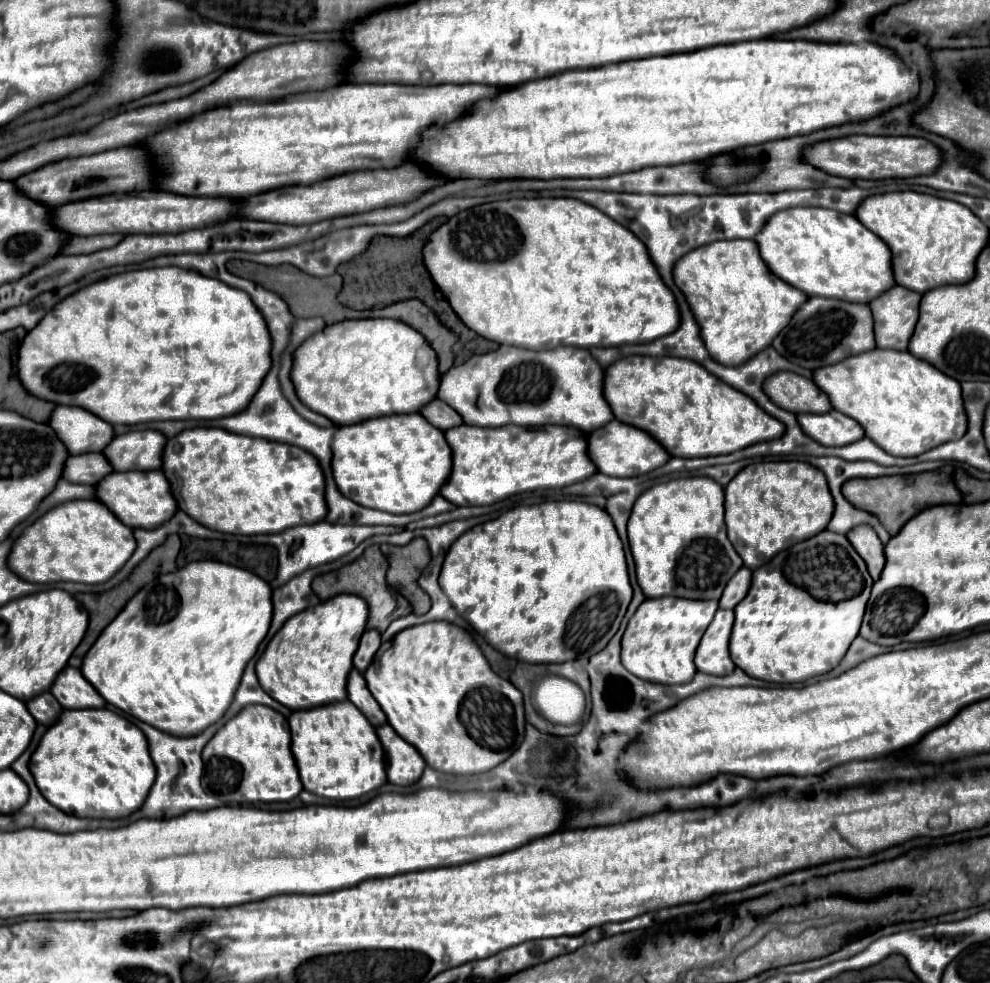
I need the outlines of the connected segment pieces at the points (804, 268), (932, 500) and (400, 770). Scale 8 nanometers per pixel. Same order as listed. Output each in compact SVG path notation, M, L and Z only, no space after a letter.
M825 208L783 210L769 218L755 242L773 274L807 296L869 304L897 284L887 244L849 214Z
M951 466L939 468L935 472L923 472L913 476L879 476L879 478L853 478L843 484L843 496L855 506L865 508L867 512L873 512L885 530L895 536L903 524L919 514L921 510L935 506L935 504L957 504L961 502L961 496L951 480Z
M389 724L377 728L377 736L387 752L387 778L391 784L397 786L409 786L415 784L423 770L425 770L425 760L413 748L409 742L405 742Z

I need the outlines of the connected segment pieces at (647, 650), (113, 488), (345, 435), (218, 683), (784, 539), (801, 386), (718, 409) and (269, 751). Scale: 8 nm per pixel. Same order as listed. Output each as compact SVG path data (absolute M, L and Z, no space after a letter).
M647 598L629 620L623 634L621 664L635 676L661 682L661 684L685 684L697 674L693 664L695 650L707 626L711 624L719 605L717 600L691 600L687 598Z
M161 470L111 472L97 484L97 498L107 508L111 508L115 516L121 516L121 522L131 528L157 528L165 524L165 520L171 520L173 512L179 510L173 494L169 492L169 480L165 480L165 474Z
M393 414L341 426L331 450L341 494L365 508L391 514L413 514L429 506L451 476L451 448L443 432L421 414Z
M197 560L143 586L101 632L87 652L81 672L113 706L175 736L195 736L217 722L235 698L247 662L257 654L273 618L273 590L257 574L217 562Z
M799 460L757 462L743 468L725 486L727 535L745 566L755 570L777 552L825 530L833 516L833 498L825 474Z
M777 372L769 376L763 390L777 406L793 414L827 414L833 410L829 396L817 388L813 380L807 380L795 372Z
M627 356L605 370L605 400L619 422L649 432L671 456L731 454L749 444L777 440L785 426L757 408L749 396L729 388L711 372L681 358Z
M245 706L203 748L201 786L207 796L235 806L239 806L239 792L249 804L297 798L303 784L291 754L291 732L285 716L269 706Z

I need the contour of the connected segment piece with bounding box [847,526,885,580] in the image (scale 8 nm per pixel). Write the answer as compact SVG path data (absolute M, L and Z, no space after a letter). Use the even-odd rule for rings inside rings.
M859 526L859 528L853 528L847 534L847 538L853 544L853 548L861 554L861 558L865 560L871 578L877 580L885 568L885 546L877 538L875 530L869 526Z

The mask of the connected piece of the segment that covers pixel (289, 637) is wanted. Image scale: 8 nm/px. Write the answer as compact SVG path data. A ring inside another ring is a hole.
M339 594L289 618L257 660L255 670L261 688L291 710L307 710L347 700L345 684L365 624L367 604L353 594Z

